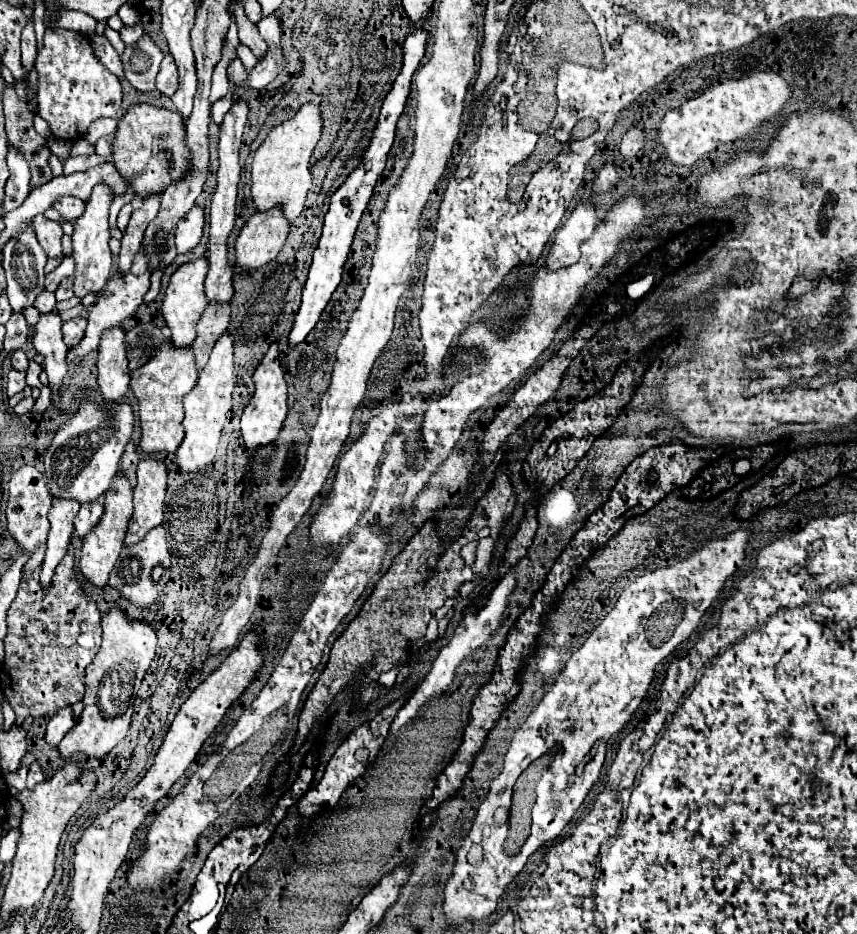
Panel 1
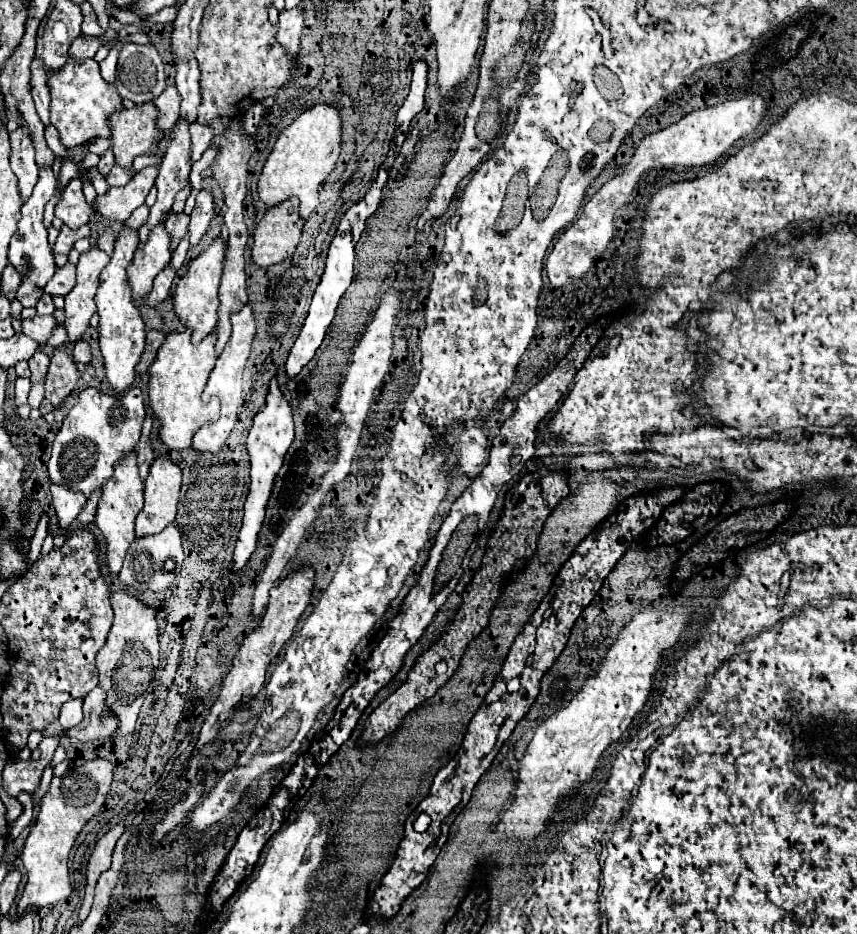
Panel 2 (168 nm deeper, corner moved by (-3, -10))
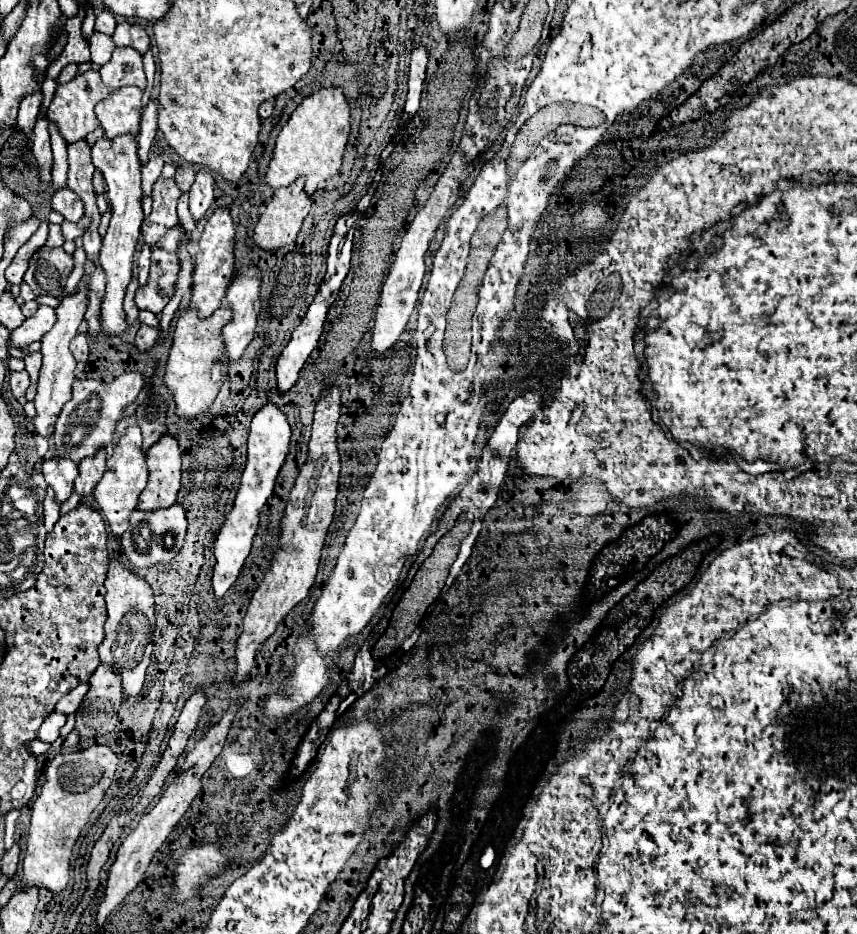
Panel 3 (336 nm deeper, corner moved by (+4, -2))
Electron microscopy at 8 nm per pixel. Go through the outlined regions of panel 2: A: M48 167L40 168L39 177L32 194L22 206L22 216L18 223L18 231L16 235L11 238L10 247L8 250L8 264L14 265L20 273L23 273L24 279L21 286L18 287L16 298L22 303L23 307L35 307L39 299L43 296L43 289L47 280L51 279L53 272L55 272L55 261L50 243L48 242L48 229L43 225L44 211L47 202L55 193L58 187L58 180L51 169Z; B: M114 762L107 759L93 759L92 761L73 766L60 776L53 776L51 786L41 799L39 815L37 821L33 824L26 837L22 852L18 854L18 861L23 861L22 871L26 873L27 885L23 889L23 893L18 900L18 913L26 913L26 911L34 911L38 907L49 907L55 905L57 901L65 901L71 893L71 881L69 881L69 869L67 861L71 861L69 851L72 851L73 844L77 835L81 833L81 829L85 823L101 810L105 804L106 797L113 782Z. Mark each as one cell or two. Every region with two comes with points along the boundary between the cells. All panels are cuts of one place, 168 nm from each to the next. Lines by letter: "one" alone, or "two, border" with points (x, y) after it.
A: one
B: one

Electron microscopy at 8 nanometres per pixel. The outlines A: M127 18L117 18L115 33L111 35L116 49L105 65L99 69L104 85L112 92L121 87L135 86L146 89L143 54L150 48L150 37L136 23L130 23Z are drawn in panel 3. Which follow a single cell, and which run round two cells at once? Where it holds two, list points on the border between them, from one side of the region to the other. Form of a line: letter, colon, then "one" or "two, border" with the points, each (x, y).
A: two, border (116, 46), (130, 45), (142, 54)

